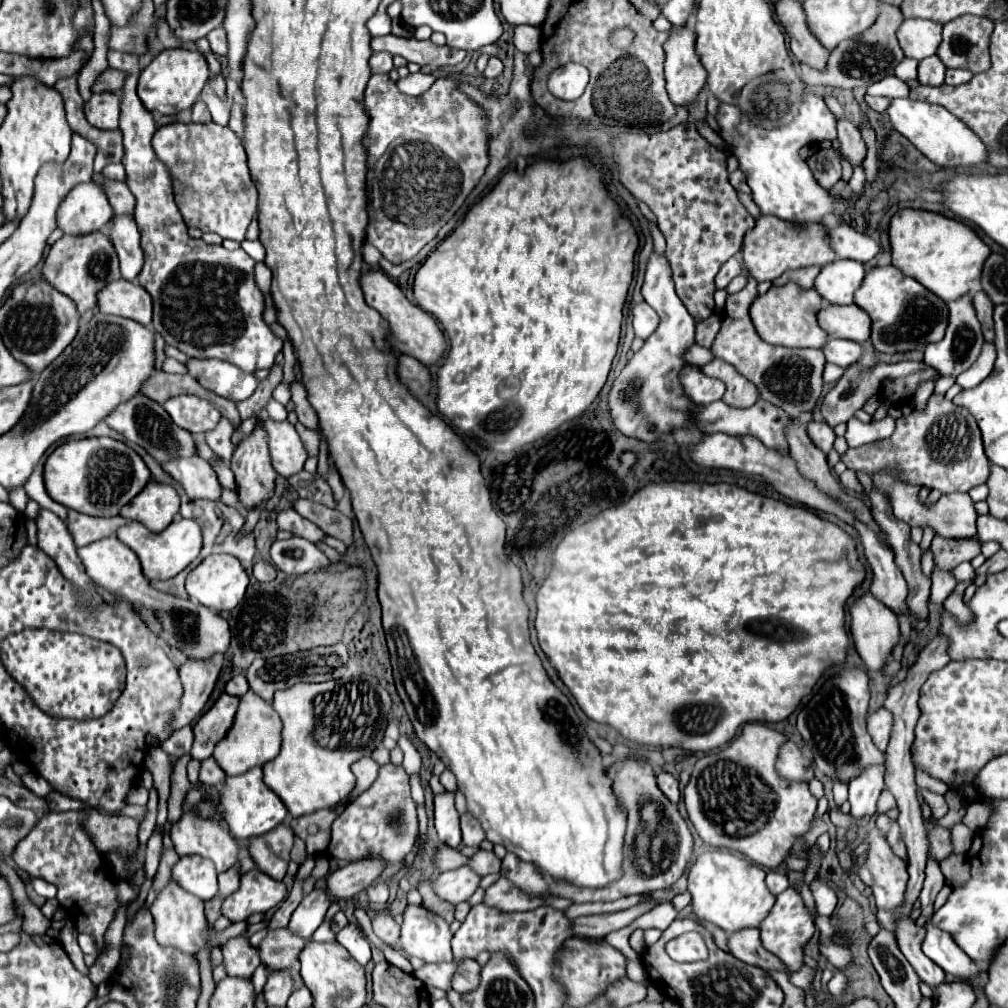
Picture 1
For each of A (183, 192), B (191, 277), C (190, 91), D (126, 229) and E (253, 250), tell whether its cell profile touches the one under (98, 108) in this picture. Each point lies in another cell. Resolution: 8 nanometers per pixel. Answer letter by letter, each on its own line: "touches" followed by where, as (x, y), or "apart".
A: apart
B: touches (119, 109)
C: apart
D: apart
E: apart

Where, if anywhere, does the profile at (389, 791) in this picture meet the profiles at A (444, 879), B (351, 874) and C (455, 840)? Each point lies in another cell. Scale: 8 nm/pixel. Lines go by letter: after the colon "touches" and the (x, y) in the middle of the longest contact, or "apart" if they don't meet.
A: apart
B: touches (367, 856)
C: apart

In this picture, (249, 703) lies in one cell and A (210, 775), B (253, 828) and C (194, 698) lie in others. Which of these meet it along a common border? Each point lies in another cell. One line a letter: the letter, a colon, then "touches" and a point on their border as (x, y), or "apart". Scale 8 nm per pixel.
A: touches (219, 765)
B: touches (244, 772)
C: apart

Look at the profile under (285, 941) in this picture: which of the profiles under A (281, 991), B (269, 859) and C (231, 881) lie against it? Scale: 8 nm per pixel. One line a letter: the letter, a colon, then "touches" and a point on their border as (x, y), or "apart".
A: touches (280, 969)
B: apart
C: apart

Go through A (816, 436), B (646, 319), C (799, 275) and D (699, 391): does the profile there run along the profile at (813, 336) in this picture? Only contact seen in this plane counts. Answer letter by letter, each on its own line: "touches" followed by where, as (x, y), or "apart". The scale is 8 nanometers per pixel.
A: apart
B: apart
C: touches (795, 284)
D: apart

